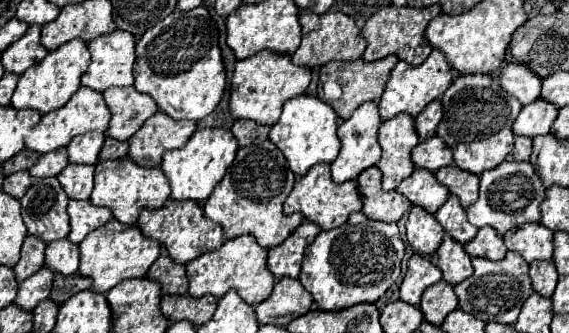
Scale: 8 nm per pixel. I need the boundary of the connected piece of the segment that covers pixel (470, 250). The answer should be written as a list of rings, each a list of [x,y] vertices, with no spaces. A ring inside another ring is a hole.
[[[484,227],[476,233],[476,237],[470,243],[464,245],[464,251],[470,257],[486,257],[490,261],[500,261],[506,255],[506,245],[492,227]]]

